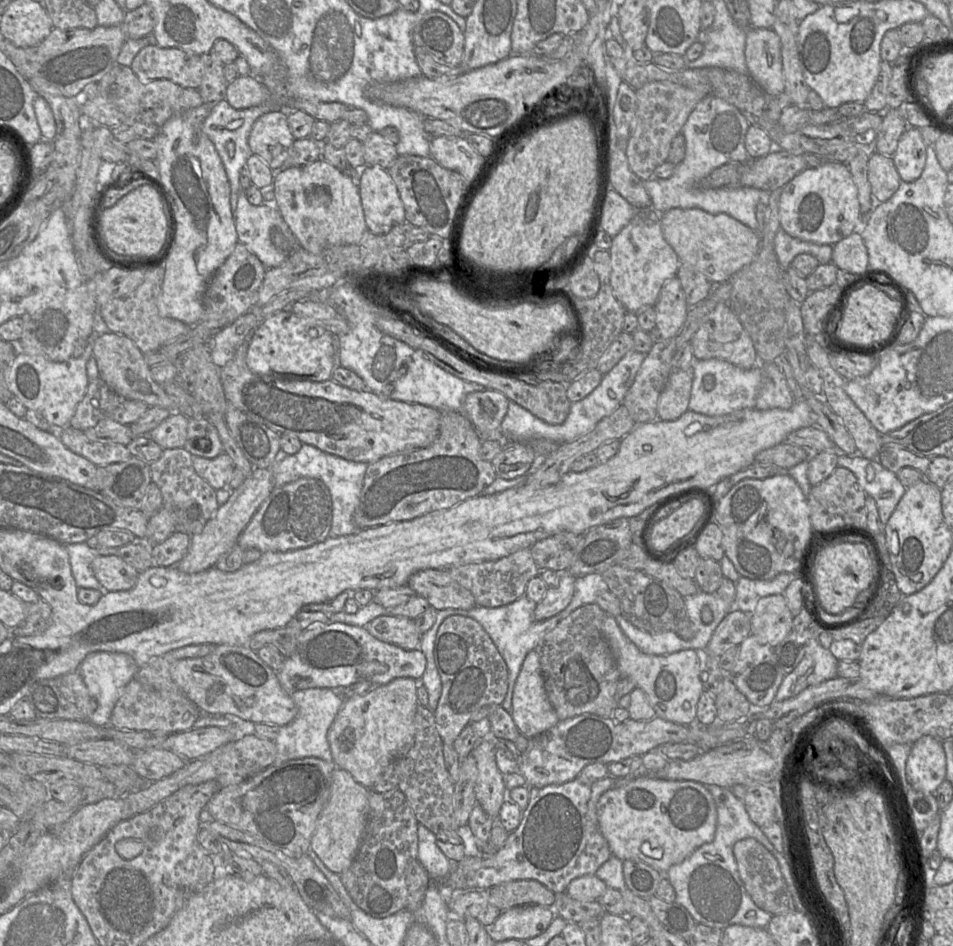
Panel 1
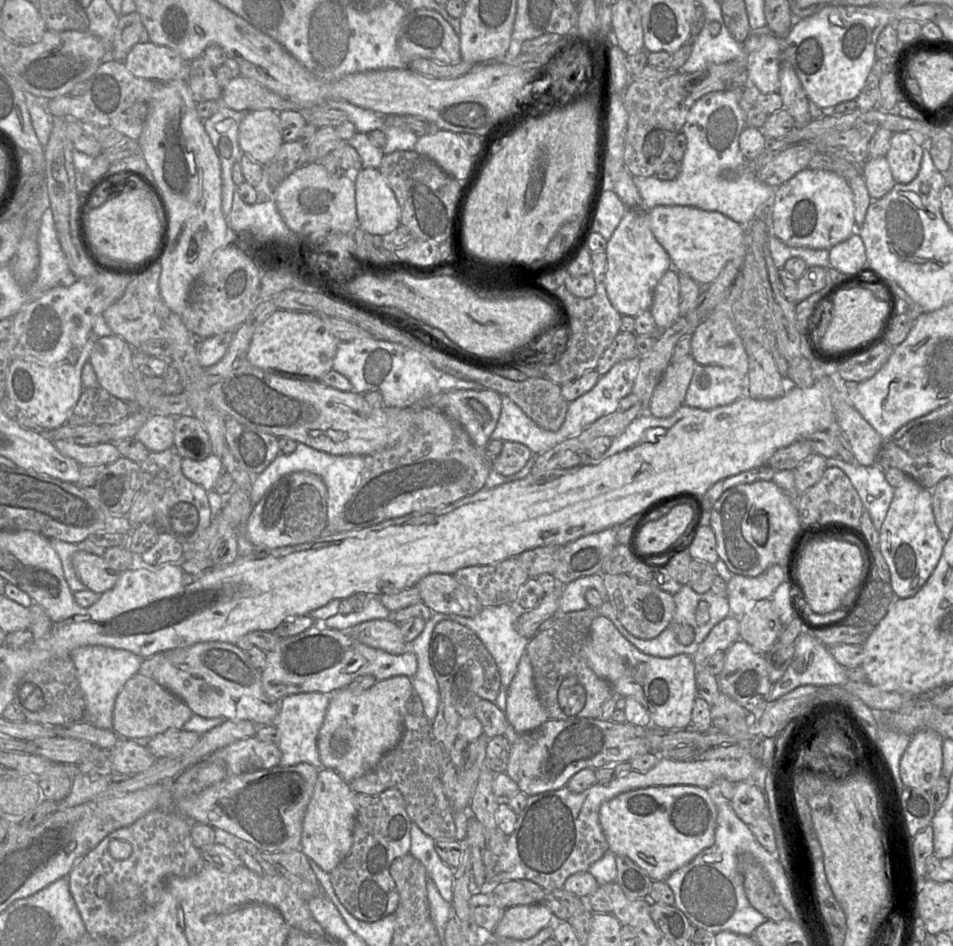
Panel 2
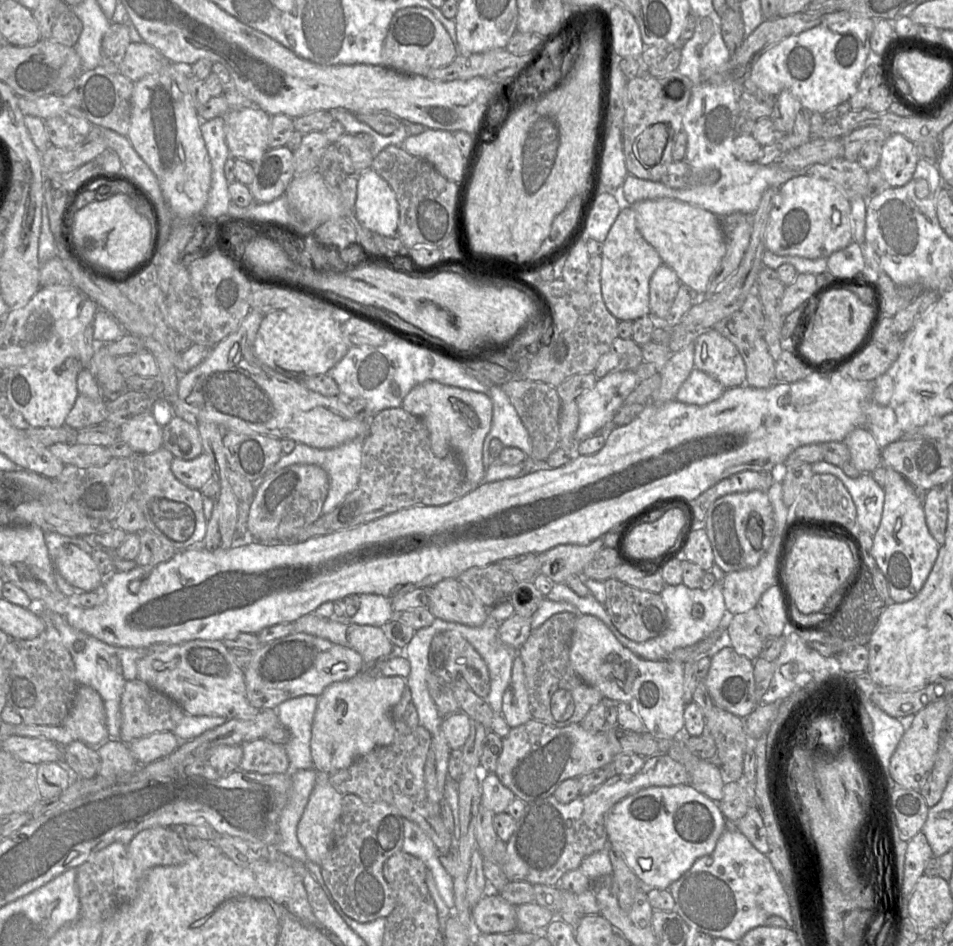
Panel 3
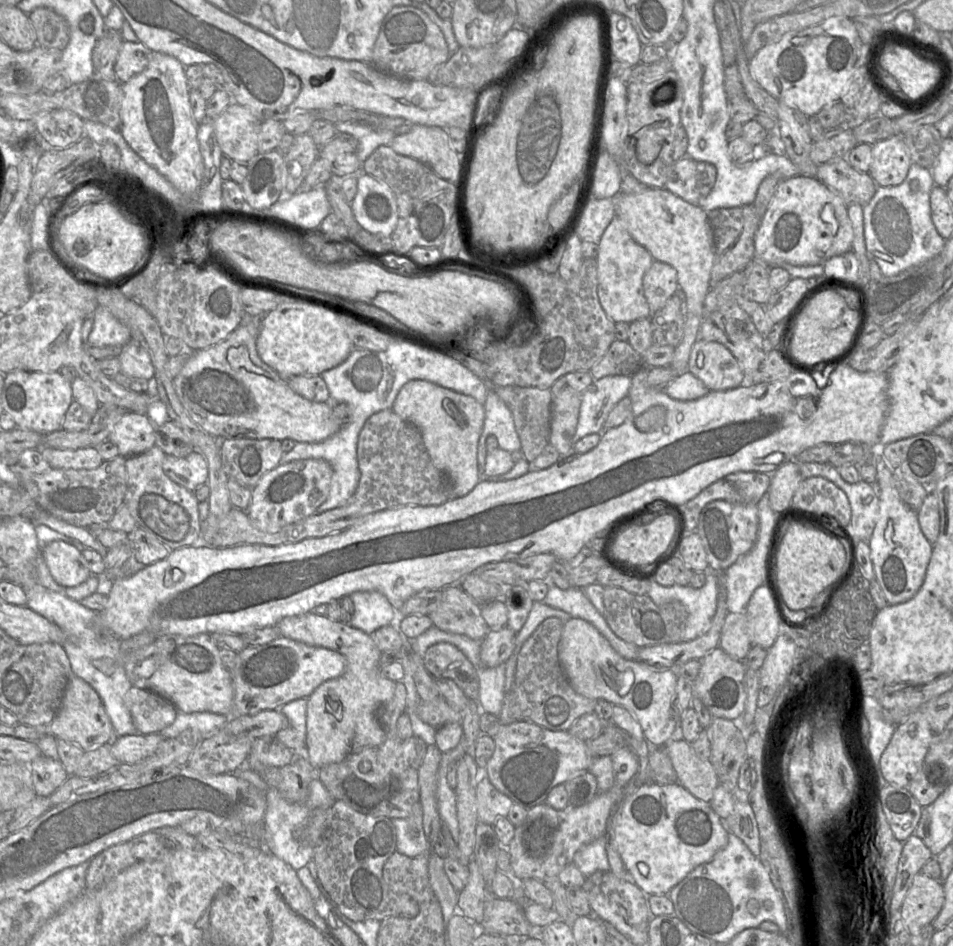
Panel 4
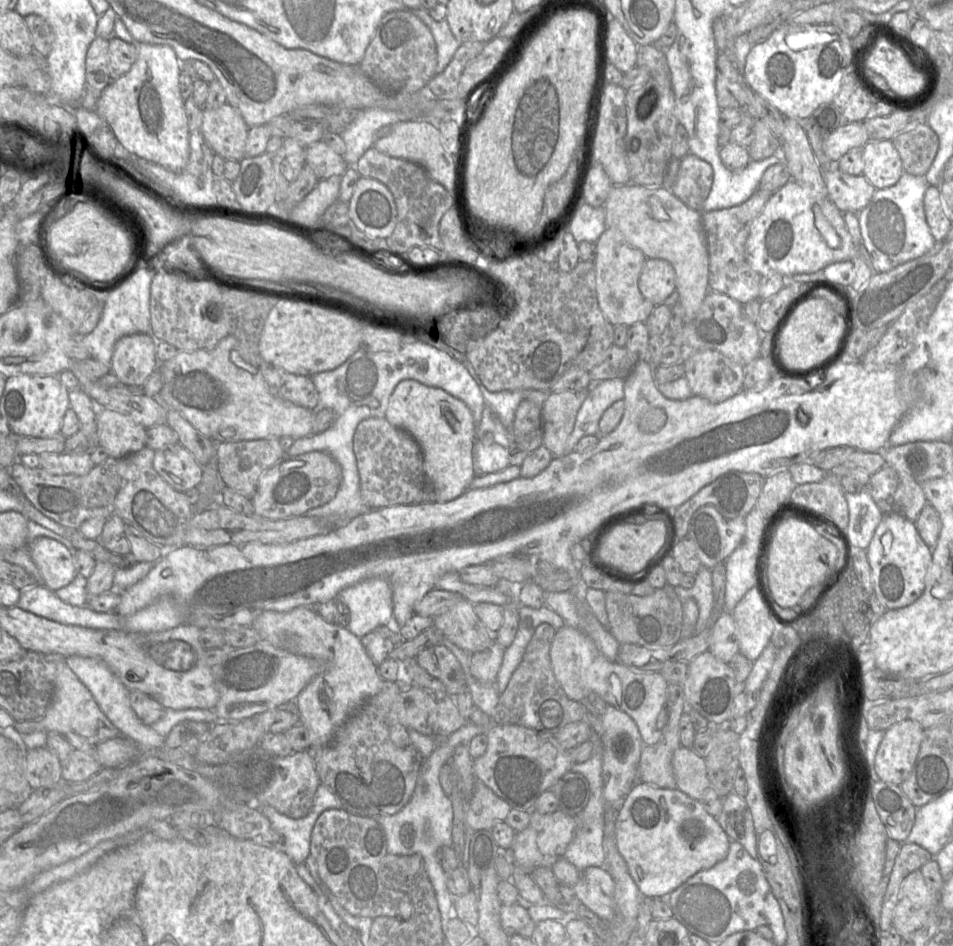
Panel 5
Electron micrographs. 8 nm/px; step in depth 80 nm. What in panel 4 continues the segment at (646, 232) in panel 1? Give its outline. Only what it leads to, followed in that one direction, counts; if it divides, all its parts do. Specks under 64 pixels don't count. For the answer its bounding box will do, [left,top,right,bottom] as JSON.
[597,217,654,322]

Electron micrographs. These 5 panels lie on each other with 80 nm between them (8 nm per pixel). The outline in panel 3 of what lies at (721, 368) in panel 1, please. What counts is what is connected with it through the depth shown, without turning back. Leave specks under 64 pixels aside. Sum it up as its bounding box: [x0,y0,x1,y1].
[676,367,726,406]

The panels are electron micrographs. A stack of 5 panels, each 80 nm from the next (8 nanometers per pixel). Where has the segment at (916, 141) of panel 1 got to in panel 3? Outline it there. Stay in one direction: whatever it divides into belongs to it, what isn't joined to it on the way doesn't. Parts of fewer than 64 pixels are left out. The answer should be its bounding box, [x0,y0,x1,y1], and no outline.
[877,133,918,187]

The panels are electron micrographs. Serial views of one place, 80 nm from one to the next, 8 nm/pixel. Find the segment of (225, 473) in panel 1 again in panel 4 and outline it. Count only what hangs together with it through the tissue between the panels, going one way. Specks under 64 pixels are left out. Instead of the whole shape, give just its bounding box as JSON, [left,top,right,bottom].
[162,451,208,492]

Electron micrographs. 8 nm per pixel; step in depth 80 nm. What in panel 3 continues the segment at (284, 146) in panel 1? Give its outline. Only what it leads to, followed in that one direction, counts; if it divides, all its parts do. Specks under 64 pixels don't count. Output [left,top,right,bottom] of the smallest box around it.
[225,107,271,163]

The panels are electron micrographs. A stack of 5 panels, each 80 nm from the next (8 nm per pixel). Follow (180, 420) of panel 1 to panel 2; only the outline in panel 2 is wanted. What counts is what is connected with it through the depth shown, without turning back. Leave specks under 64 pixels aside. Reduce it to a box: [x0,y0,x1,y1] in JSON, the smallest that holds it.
[135,414,175,452]

